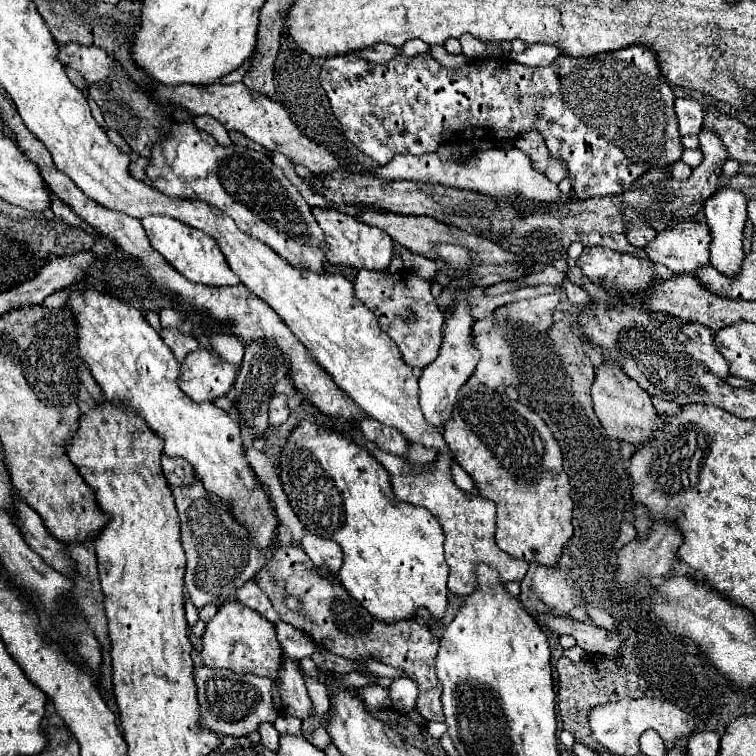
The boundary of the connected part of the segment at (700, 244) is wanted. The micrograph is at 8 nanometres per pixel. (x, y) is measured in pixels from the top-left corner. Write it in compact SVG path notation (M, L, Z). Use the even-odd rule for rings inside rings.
M680 222L680 224L668 226L664 230L658 230L656 238L652 242L648 242L642 250L650 258L650 262L664 264L670 270L674 270L676 274L682 274L682 272L694 272L710 262L710 242L712 242L712 236L710 236L710 230L706 224Z

